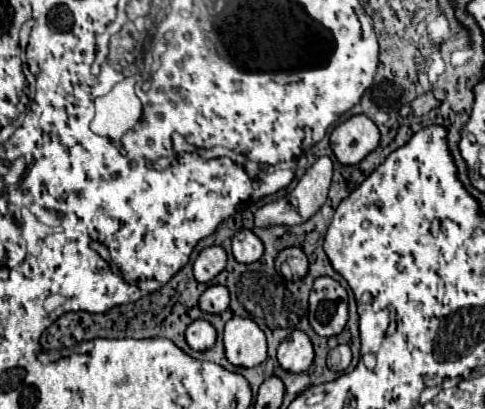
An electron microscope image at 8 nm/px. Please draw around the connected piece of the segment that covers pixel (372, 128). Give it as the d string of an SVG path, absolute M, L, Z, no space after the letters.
M353 115L331 131L331 149L339 163L357 165L379 145L379 129L365 115Z

